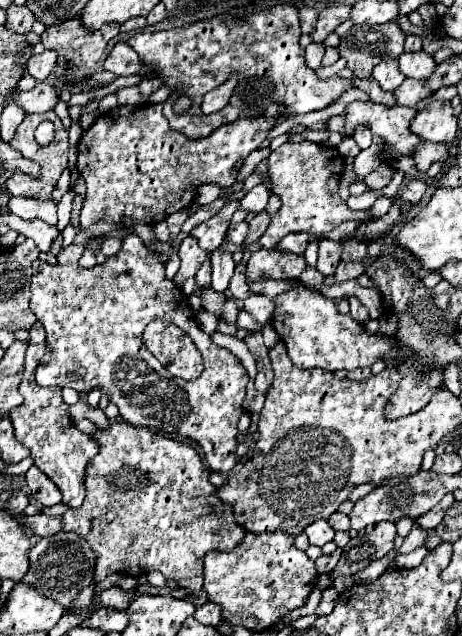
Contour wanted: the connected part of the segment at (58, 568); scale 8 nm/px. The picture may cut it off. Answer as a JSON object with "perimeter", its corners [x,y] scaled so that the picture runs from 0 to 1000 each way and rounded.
{"perimeter":[[[123,836],[115,843],[89,846],[67,862],[67,896],[45,915],[58,915],[76,921],[93,937],[119,940],[132,953],[149,956],[167,931],[201,915],[201,896],[206,896],[206,868],[197,858],[188,858],[188,849],[154,840],[154,836]]]}

